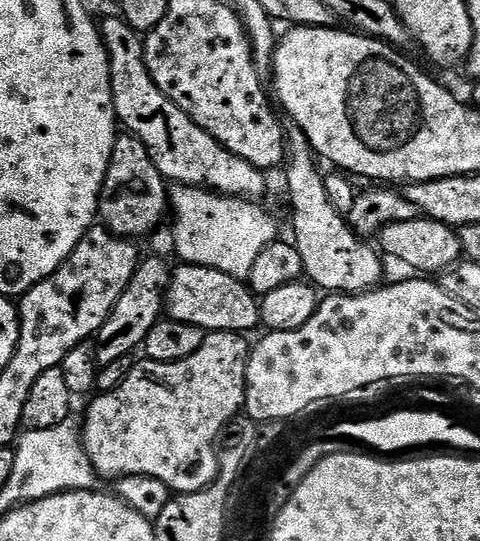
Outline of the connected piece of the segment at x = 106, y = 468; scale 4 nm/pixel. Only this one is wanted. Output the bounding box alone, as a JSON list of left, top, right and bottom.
[82,332,250,495]

